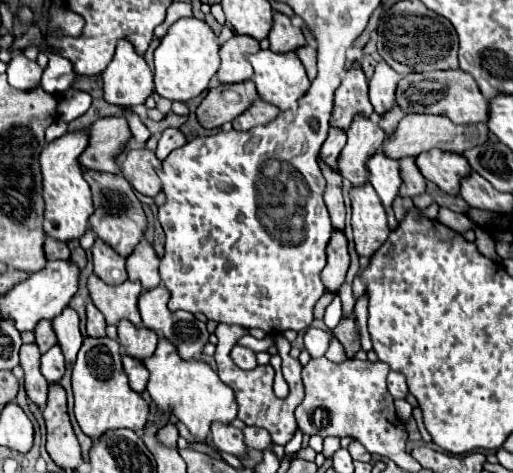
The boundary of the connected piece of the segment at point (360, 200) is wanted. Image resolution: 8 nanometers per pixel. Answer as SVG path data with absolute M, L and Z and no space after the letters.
M365 182L363 186L353 186L349 196L353 206L351 224L357 254L371 258L389 236L385 208L369 182Z

